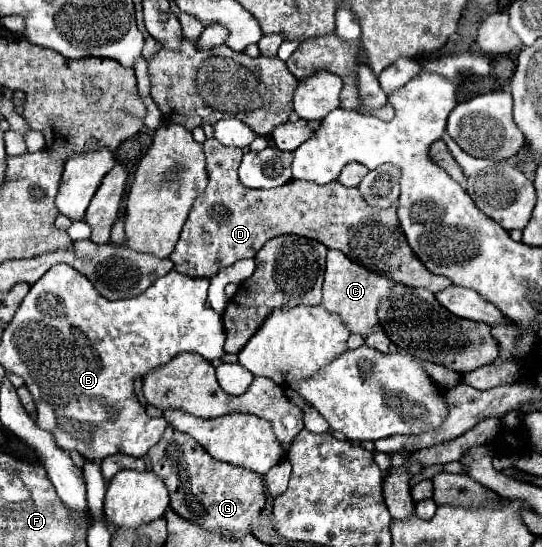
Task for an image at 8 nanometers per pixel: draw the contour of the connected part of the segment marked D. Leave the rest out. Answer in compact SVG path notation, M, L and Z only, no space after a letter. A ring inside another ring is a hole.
M207 139L203 151L207 157L209 185L195 199L189 219L173 249L175 271L187 277L209 279L239 259L255 257L255 253L273 237L299 235L315 239L329 249L343 251L351 261L367 269L381 271L409 287L423 287L431 293L439 293L453 285L451 279L433 275L415 257L399 227L393 207L387 211L371 209L361 197L359 189L343 187L339 181L315 185L293 179L275 189L253 191L243 187L239 181L239 149Z

